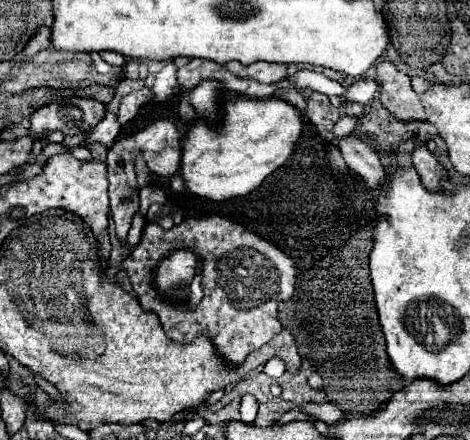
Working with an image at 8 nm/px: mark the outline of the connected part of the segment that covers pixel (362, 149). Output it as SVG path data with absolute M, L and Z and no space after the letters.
M343 137L337 141L341 153L343 153L343 159L347 163L347 167L361 175L371 187L377 187L385 181L387 177L387 169L381 165L379 161L379 155L377 151L371 147L371 143L367 143L365 139L359 139L359 137Z

